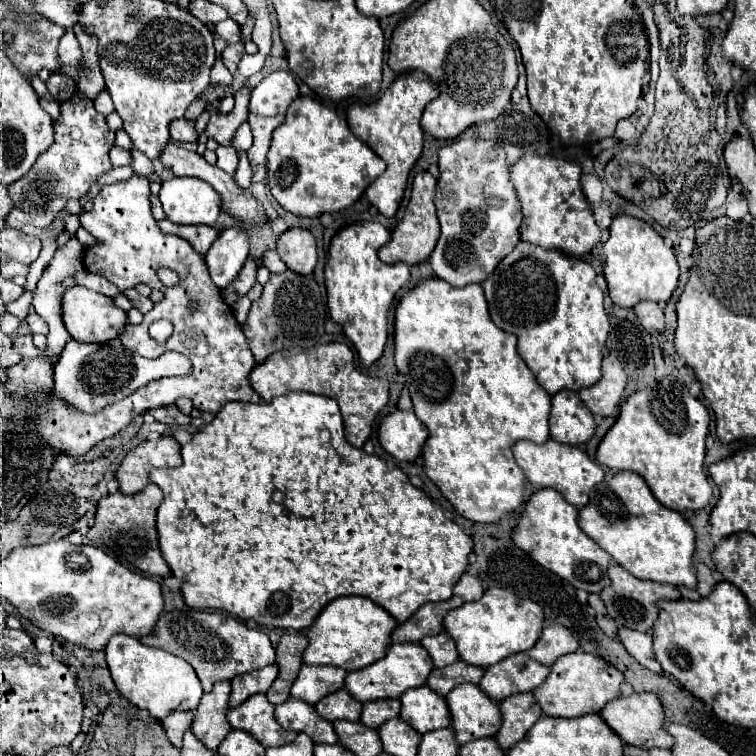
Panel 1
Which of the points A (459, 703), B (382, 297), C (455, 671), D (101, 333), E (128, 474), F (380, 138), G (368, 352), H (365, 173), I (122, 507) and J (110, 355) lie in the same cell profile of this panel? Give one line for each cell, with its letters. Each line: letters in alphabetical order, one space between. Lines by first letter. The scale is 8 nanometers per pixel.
A
B G
C
D
E
F
H
I
J

